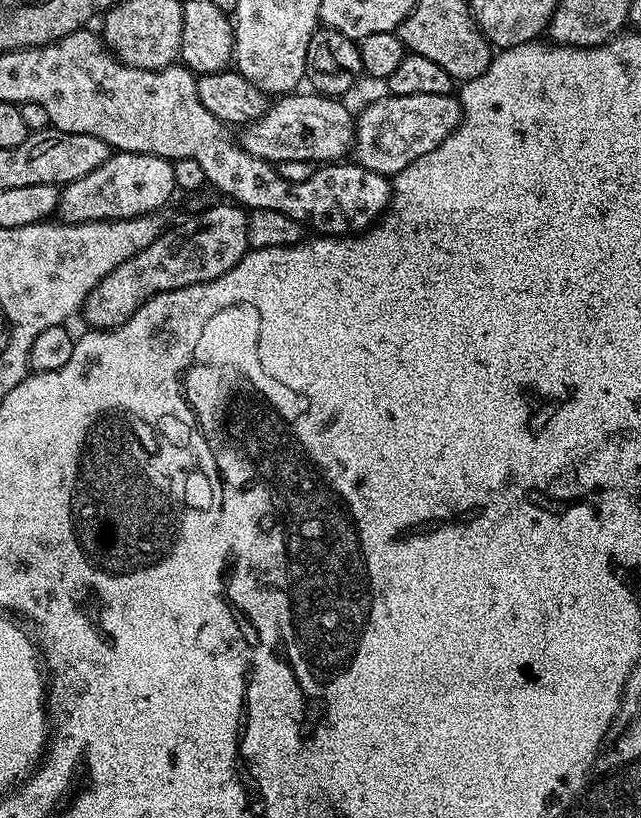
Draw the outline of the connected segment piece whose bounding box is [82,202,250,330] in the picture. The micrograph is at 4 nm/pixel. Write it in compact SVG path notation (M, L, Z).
M235 202L220 203L224 204L216 204L213 208L208 208L205 212L190 217L185 224L180 224L177 228L169 227L160 233L157 240L150 242L150 246L146 246L146 250L126 258L126 262L122 262L122 266L110 270L110 274L106 274L106 278L102 278L102 282L98 282L98 286L94 286L94 290L90 290L84 303L82 317L84 316L85 322L92 327L89 329L111 330L116 328L119 324L125 324L147 300L154 298L156 293L210 282L214 278L226 274L226 270L238 266L240 259L250 250L248 247L248 212Z

